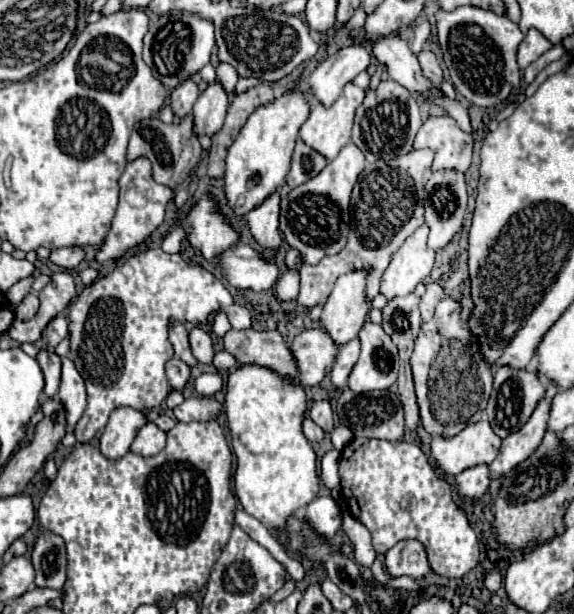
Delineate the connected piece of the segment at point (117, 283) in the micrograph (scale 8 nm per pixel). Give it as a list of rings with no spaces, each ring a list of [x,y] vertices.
[[[160,247],[148,249],[144,253],[122,259],[112,273],[86,285],[76,301],[70,305],[70,355],[76,369],[82,373],[88,391],[88,405],[74,427],[78,443],[88,443],[98,429],[108,421],[108,415],[118,405],[130,405],[140,411],[158,407],[170,395],[170,383],[164,373],[164,365],[172,355],[172,345],[168,341],[168,327],[172,321],[208,323],[210,317],[228,303],[234,303],[232,295],[224,283],[200,265],[186,263],[180,253],[168,255]]]

